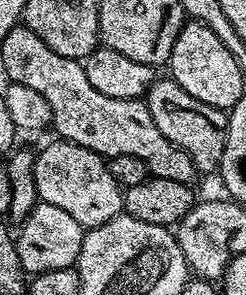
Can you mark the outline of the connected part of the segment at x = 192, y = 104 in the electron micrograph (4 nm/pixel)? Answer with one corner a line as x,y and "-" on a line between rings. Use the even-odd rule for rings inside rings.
171,78
164,79
154,79
153,85
143,97
151,118
155,118
155,126
159,126
159,134
183,149
192,158
198,173
216,173
221,167
223,146
227,142
225,131
229,125
228,115
220,108
207,106
207,102
199,102
199,98
191,98
191,94
187,94
187,90
183,90
183,86

